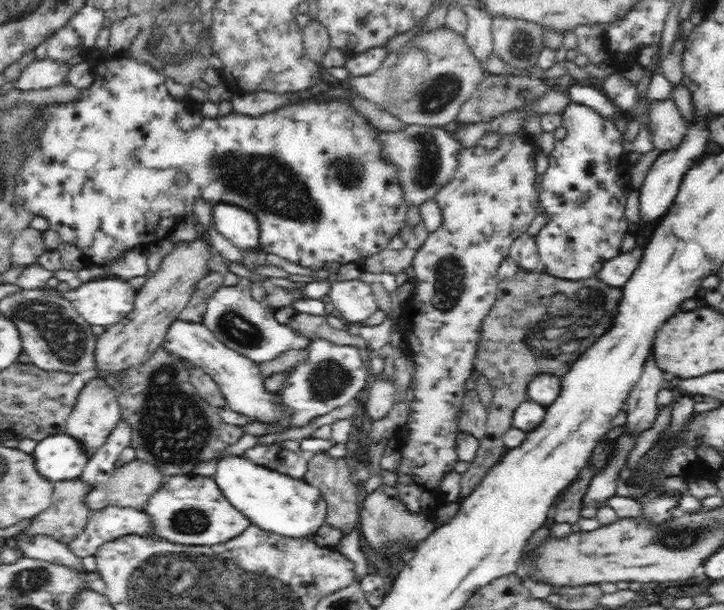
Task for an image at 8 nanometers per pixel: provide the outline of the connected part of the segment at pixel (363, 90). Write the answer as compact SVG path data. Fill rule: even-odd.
M442 25L418 32L397 52L388 54L376 72L346 78L346 82L357 93L404 123L444 127L455 120L460 105L475 94L476 88L487 73L484 63L472 52L471 45L467 43L465 37ZM410 50L424 52L426 64L416 83L406 87L397 81L396 66L400 58Z

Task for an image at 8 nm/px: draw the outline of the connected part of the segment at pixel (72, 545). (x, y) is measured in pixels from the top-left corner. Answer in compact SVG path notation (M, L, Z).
M109 505L102 510L91 511L84 530L78 536L74 536L66 547L74 556L86 558L94 556L102 544L120 536L138 534L156 539L150 530L152 527L144 512Z

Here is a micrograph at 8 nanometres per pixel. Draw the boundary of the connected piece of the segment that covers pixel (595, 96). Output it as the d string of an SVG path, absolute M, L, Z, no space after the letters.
M572 82L567 83L566 90L571 101L594 108L596 112L604 115L604 117L608 117L612 121L614 116L621 114L609 98L600 91L599 87L590 87L588 84Z

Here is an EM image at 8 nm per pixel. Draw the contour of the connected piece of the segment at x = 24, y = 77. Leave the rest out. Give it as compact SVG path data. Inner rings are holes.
M52 58L44 60L34 60L24 68L19 78L15 82L20 89L41 89L54 86L55 84L67 82L70 64L59 62Z

